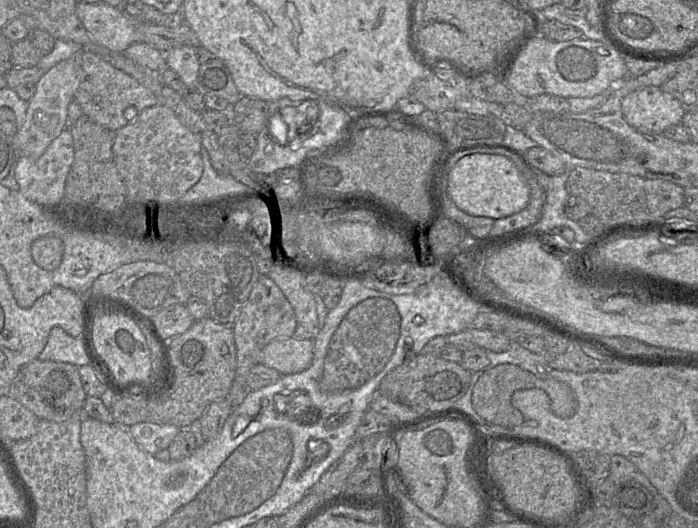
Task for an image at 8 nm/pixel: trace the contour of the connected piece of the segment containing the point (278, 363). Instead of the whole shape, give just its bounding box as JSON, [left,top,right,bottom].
[259,339,313,375]

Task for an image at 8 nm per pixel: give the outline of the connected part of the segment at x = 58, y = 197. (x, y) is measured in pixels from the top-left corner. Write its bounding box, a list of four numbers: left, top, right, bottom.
[15,128,74,208]

